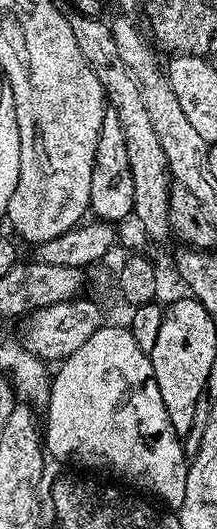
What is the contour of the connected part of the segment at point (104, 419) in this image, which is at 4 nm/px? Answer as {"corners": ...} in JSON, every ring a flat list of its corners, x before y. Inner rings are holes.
{"corners":[[101,324,100,329,94,331,94,335,90,335,90,339,86,339,86,343,82,343,82,347,78,347,78,351,74,351,74,355,66,358,57,369,60,370,57,373,55,370,48,391,48,404,46,406,46,412,48,412,48,430,45,428,42,433,42,440,46,446,47,456,49,458,57,457,60,461,69,461,72,464,69,466,72,467,80,467,76,465,97,465,100,469,113,469,125,481,125,483,123,482,125,486,131,487,133,490,139,491,144,495,153,493,157,497,157,499,155,498,157,502,165,501,168,504,165,506,169,510,179,511,186,499,186,475,188,474,189,462,186,460,181,438,174,431,174,427,170,423,170,415,166,415,166,403,162,403,162,394,158,392,158,383,154,379,154,367,152,366,151,356,144,353,142,347,138,347,138,342,134,340,131,328,124,326,123,329,120,325]]}

